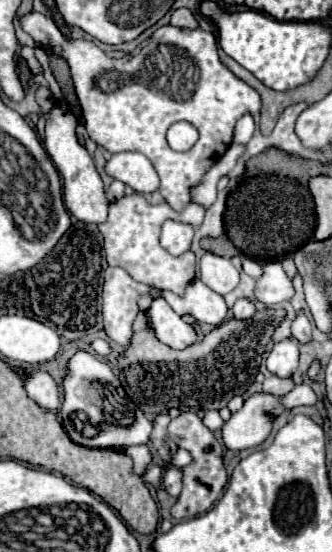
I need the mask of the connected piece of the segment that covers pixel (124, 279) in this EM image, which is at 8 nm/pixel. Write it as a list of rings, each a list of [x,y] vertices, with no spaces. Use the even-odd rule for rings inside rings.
[[[107,268],[105,270],[105,282],[103,282],[103,330],[105,334],[117,342],[119,346],[129,346],[133,336],[133,322],[139,312],[137,298],[151,288],[147,284],[137,284],[123,268]]]

